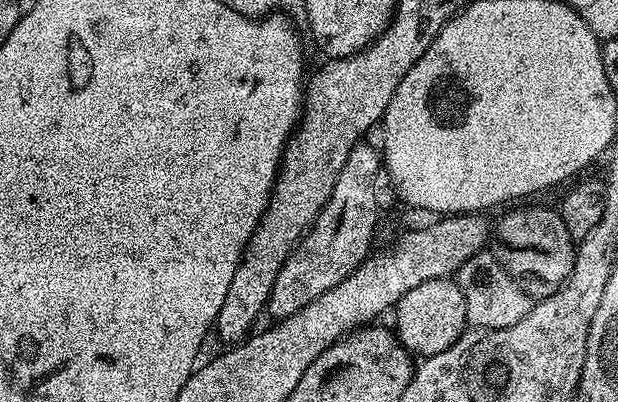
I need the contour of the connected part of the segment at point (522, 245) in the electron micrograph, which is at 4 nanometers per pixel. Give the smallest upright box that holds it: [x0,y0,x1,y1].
[492,204,576,300]

